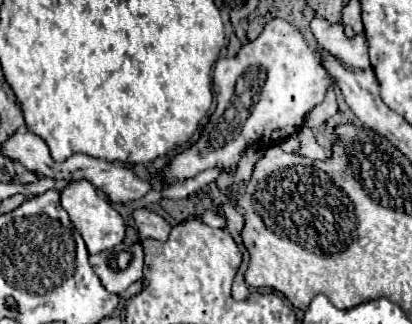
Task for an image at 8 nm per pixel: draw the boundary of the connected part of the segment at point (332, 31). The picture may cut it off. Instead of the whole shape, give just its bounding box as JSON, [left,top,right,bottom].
[311,17,369,69]

